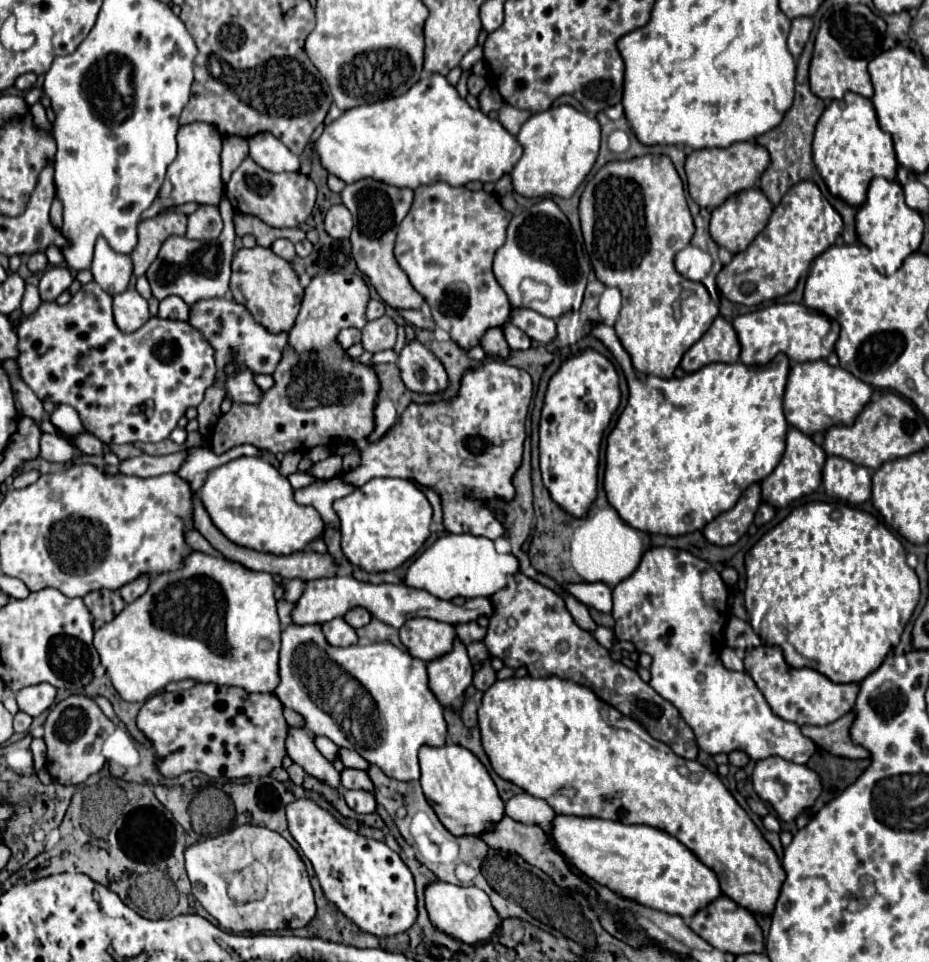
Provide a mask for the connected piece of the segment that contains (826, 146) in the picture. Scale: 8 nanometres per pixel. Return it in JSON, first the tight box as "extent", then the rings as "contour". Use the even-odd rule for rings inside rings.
{"extent":[812,93,899,207],"contour":[[[846,93],[842,99],[830,103],[830,107],[822,113],[816,125],[812,153],[814,165],[828,185],[830,193],[852,207],[864,205],[868,183],[876,175],[898,182],[899,164],[896,161],[892,137],[880,129],[872,101],[862,95]]]}

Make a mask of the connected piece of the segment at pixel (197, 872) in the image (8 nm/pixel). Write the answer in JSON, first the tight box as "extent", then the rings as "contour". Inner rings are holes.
{"extent":[184,825,316,933],"contour":[[[240,825],[234,827],[228,833],[222,833],[218,837],[206,839],[206,841],[198,841],[190,847],[186,847],[184,851],[184,859],[186,859],[186,871],[192,883],[192,895],[196,897],[196,901],[220,923],[222,929],[226,931],[234,931],[234,933],[264,933],[264,931],[276,931],[276,929],[298,929],[308,925],[308,921],[314,917],[316,913],[316,905],[314,905],[314,891],[310,885],[310,877],[306,873],[306,865],[300,859],[298,851],[276,831],[268,829],[268,827],[258,827],[258,825]],[[252,861],[260,861],[266,869],[268,869],[268,893],[262,901],[252,901],[252,903],[236,903],[228,897],[226,891],[226,883],[224,883],[224,875],[230,871],[240,871],[244,865],[250,865]]]}

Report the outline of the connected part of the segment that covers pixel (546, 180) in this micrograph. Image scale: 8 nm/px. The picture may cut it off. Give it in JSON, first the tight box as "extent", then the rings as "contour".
{"extent":[512,105,600,197],"contour":[[[560,105],[532,115],[516,137],[522,145],[522,157],[514,165],[512,185],[524,197],[572,197],[580,183],[590,173],[600,151],[600,123],[588,113],[576,111],[570,105]]]}

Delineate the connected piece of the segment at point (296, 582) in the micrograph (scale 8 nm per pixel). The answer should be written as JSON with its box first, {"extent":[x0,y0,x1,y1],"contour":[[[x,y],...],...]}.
{"extent":[284,579,304,603],"contour":[[[290,579],[288,583],[284,583],[284,599],[290,603],[296,603],[300,599],[304,591],[304,581],[300,579]]]}

